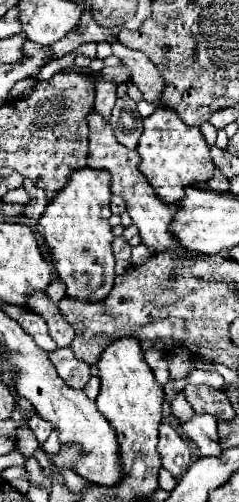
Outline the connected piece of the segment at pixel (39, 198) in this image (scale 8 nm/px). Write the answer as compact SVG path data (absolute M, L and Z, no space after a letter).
M29 179L23 181L23 189L29 193L29 201L23 207L23 213L21 215L25 215L25 217L41 217L43 211L45 211L45 207L47 207L47 203L49 203L47 193L43 189L35 187Z

